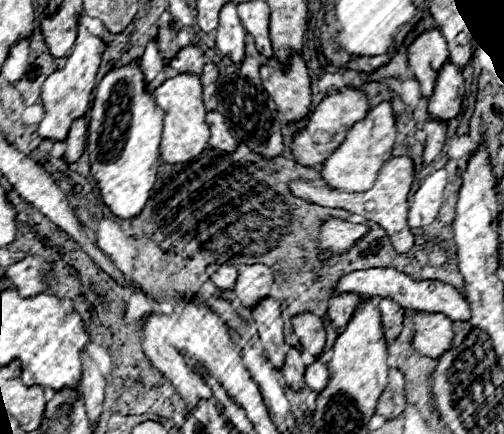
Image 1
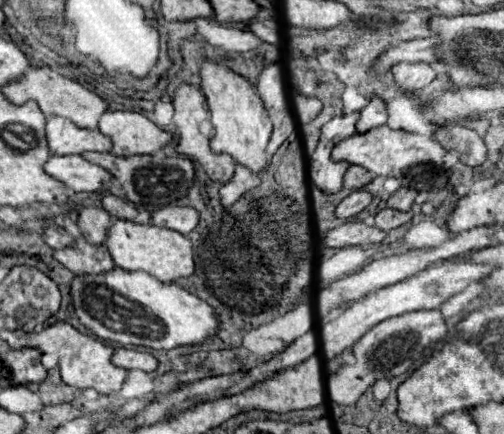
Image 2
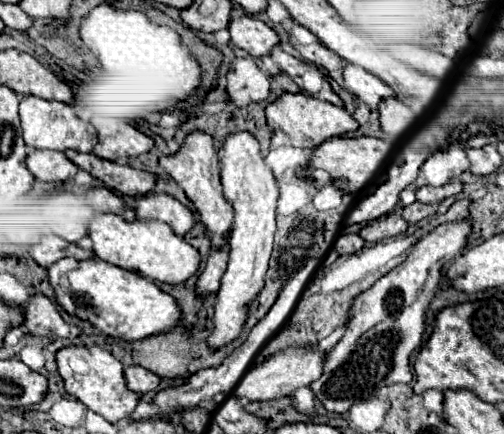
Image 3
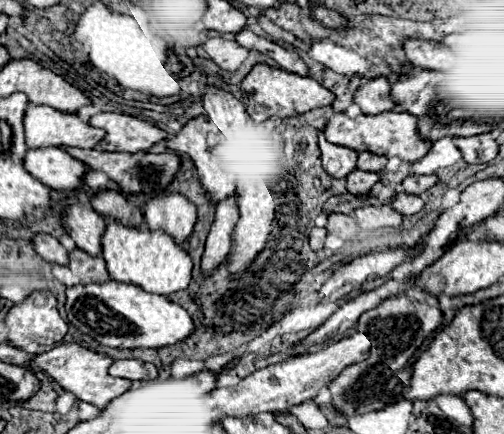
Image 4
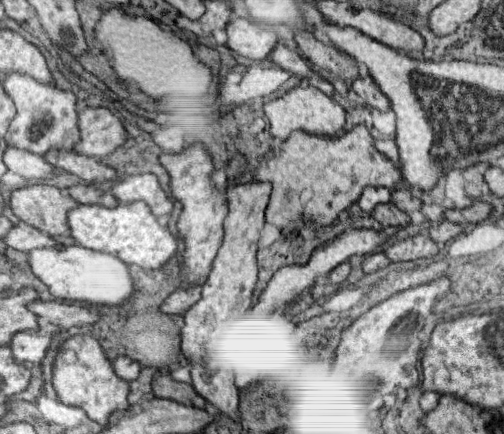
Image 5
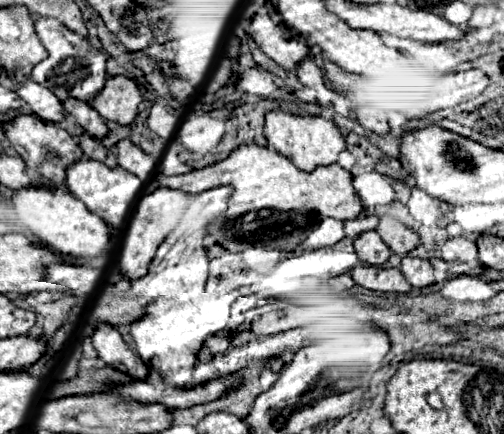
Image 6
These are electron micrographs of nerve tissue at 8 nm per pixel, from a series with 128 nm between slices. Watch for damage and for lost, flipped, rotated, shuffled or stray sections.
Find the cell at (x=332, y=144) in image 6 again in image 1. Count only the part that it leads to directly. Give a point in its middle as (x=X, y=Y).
(x=384, y=204)

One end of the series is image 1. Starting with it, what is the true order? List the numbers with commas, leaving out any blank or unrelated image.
1, 2, 4, 3, 5, 6

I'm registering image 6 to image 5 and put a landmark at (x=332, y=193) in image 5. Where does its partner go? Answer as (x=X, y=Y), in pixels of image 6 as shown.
(x=308, y=203)

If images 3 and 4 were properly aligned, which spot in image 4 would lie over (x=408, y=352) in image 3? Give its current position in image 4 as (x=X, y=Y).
(x=408, y=347)

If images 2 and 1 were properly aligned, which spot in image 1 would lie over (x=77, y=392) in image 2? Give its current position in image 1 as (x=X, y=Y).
(x=34, y=101)

